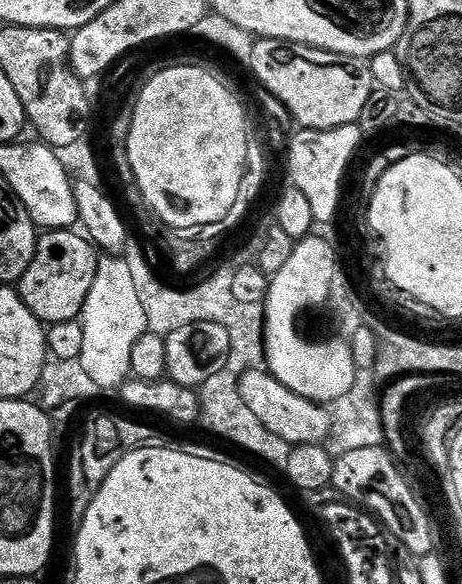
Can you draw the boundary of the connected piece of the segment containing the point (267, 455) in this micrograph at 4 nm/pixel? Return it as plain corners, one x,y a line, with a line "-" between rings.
233,367
221,369
212,379
208,379
200,386
200,421
206,424
206,429
210,433
215,433
218,437
223,437
226,441
231,441
234,445
239,445
246,453
255,453
262,461
267,461
270,465
284,467
288,463
291,445
284,439
272,435
260,419
252,412
252,407
244,403
244,399
238,390
239,370

